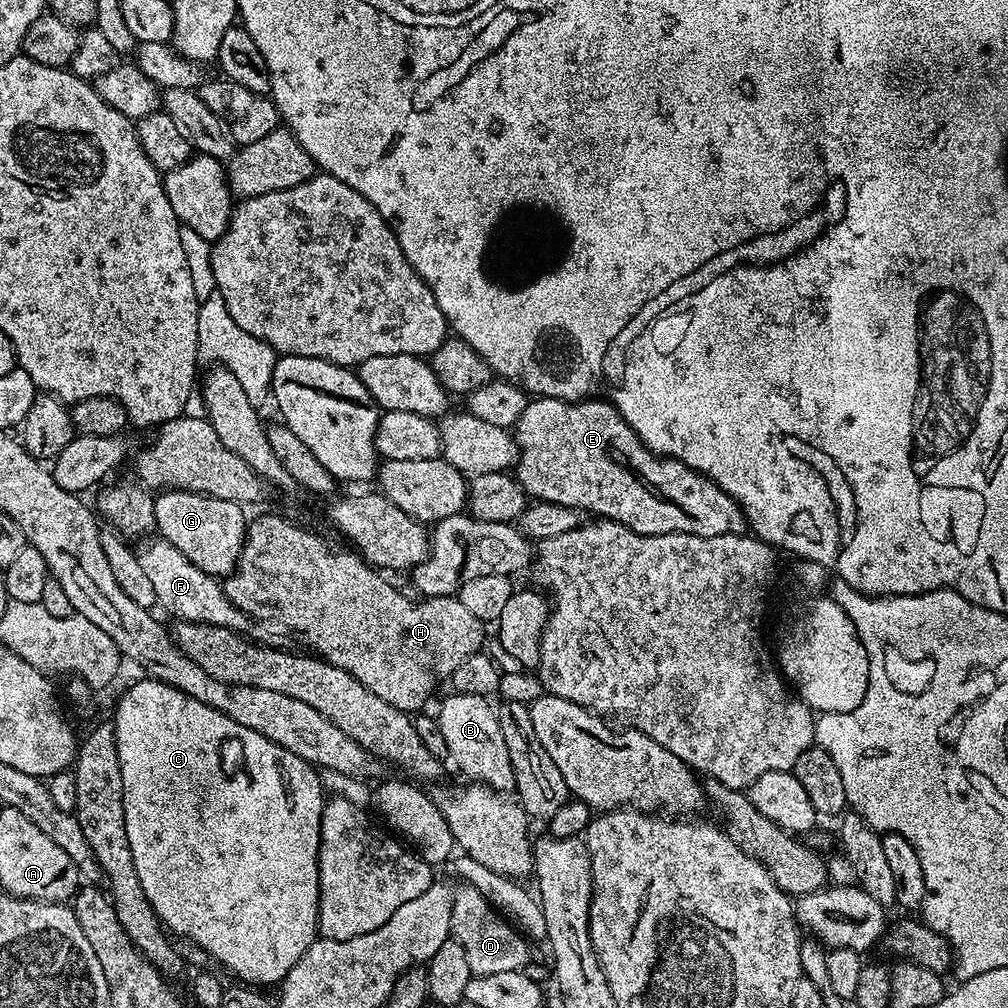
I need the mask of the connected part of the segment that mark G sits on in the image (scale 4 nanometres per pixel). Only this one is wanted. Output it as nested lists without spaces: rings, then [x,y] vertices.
[[[164,490],[156,496],[154,506],[156,532],[182,550],[207,576],[227,578],[236,569],[244,545],[246,519],[240,508],[243,507],[235,500],[204,496],[200,492]]]

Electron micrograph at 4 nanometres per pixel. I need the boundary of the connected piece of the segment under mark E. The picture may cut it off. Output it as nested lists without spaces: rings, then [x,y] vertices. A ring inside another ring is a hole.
[[[553,396],[529,399],[526,410],[522,410],[522,418],[518,418],[516,423],[514,437],[518,453],[514,475],[524,493],[533,501],[545,500],[558,506],[568,506],[581,514],[593,512],[593,517],[615,520],[643,536],[692,534],[714,538],[745,531],[743,511],[732,497],[693,468],[649,451],[607,399],[589,398],[579,402],[559,400]]]

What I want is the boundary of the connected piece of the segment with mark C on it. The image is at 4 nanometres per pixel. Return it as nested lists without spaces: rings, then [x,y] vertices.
[[[143,678],[143,679],[144,679],[144,680],[140,680],[140,681],[138,681],[138,682],[137,682],[137,684],[132,684],[132,685],[130,685],[130,686],[129,686],[129,688],[128,688],[128,689],[126,689],[126,690],[125,690],[125,692],[124,692],[124,693],[122,693],[122,694],[121,694],[121,696],[120,696],[120,701],[118,701],[118,702],[117,702],[117,704],[116,704],[116,720],[115,720],[115,719],[114,719],[114,727],[115,727],[115,729],[116,729],[116,745],[117,745],[117,746],[118,746],[118,762],[119,762],[119,763],[120,763],[120,765],[121,765],[121,766],[122,766],[122,806],[123,806],[123,807],[124,807],[124,813],[125,813],[125,814],[126,814],[126,838],[130,838],[130,854],[134,854],[134,870],[138,870],[138,882],[142,882],[142,890],[143,890],[143,891],[144,891],[144,893],[145,893],[145,894],[146,894],[146,898],[147,898],[147,899],[148,899],[148,901],[149,901],[149,902],[150,902],[150,906],[151,906],[151,907],[152,907],[152,908],[153,908],[153,910],[155,910],[155,911],[156,911],[156,917],[157,917],[157,918],[158,918],[158,919],[160,919],[160,922],[161,922],[161,925],[163,925],[163,927],[164,927],[164,928],[165,928],[165,929],[167,929],[167,931],[168,931],[168,932],[169,932],[169,933],[172,933],[172,934],[174,934],[174,932],[177,932],[177,934],[178,934],[178,935],[180,935],[180,936],[184,936],[184,937],[180,937],[180,938],[183,938],[183,939],[184,939],[184,940],[185,940],[185,941],[188,941],[188,942],[191,942],[191,943],[193,943],[193,944],[196,944],[196,945],[197,945],[197,947],[199,947],[199,948],[201,948],[201,950],[203,950],[203,952],[205,952],[205,954],[207,954],[207,955],[208,955],[208,957],[209,957],[209,958],[211,958],[211,959],[212,959],[212,960],[213,960],[213,961],[215,961],[215,960],[217,960],[217,962],[218,962],[218,963],[220,963],[220,964],[221,964],[221,966],[222,966],[222,967],[224,967],[224,968],[229,968],[229,970],[230,970],[230,971],[232,971],[232,972],[233,972],[233,974],[234,974],[234,975],[236,975],[236,976],[237,976],[237,978],[238,978],[238,979],[240,979],[240,980],[237,980],[237,981],[240,981],[240,982],[243,982],[243,983],[244,983],[244,984],[245,984],[245,985],[248,985],[248,986],[264,986],[264,985],[260,985],[260,984],[273,984],[273,986],[276,986],[276,985],[279,985],[279,984],[280,984],[280,983],[281,983],[281,981],[283,981],[283,978],[284,978],[284,976],[285,976],[285,974],[286,974],[286,973],[287,973],[287,972],[289,972],[289,971],[290,971],[290,970],[291,970],[291,968],[292,968],[292,967],[293,967],[293,966],[294,966],[294,962],[298,962],[298,958],[302,958],[302,954],[306,954],[306,950],[307,950],[307,949],[308,949],[308,948],[309,948],[309,946],[310,946],[310,945],[312,945],[312,942],[313,942],[313,940],[315,940],[315,939],[317,939],[317,936],[318,936],[318,925],[319,925],[319,922],[320,922],[320,879],[319,879],[319,878],[318,878],[318,862],[319,862],[319,861],[320,861],[320,823],[321,823],[321,822],[322,822],[322,814],[323,814],[323,813],[324,813],[324,806],[325,806],[325,803],[326,803],[326,795],[325,795],[325,796],[324,796],[324,788],[323,788],[323,786],[322,786],[322,785],[320,785],[320,776],[321,776],[321,773],[320,773],[320,772],[319,772],[319,771],[316,771],[316,770],[314,770],[314,768],[313,768],[313,765],[310,765],[310,764],[307,764],[307,762],[305,762],[305,761],[304,761],[304,760],[303,760],[303,759],[302,759],[302,758],[298,758],[298,754],[294,754],[294,753],[293,753],[293,752],[291,752],[291,751],[290,751],[290,750],[286,750],[286,749],[285,749],[285,748],[283,748],[283,747],[282,747],[282,746],[278,746],[278,745],[277,745],[277,744],[275,744],[275,743],[274,743],[274,742],[270,742],[270,738],[266,738],[266,737],[265,737],[265,736],[263,736],[263,735],[262,735],[262,734],[258,734],[258,730],[250,730],[250,726],[238,726],[238,722],[234,722],[234,721],[233,721],[233,720],[232,720],[232,719],[230,719],[230,718],[229,718],[229,716],[227,716],[227,715],[226,715],[226,714],[222,714],[222,713],[221,713],[221,712],[219,712],[219,711],[218,711],[218,710],[214,710],[214,709],[213,709],[213,708],[211,708],[211,707],[210,707],[210,706],[206,706],[206,705],[205,705],[205,704],[203,704],[203,703],[202,703],[202,702],[198,702],[198,701],[197,701],[197,700],[195,700],[195,699],[194,699],[194,698],[190,698],[190,697],[189,697],[189,696],[187,696],[187,695],[186,695],[186,694],[185,694],[185,693],[184,693],[184,692],[179,692],[179,690],[177,690],[177,689],[176,689],[176,688],[175,688],[175,687],[174,687],[174,686],[170,686],[170,685],[169,685],[169,684],[164,684],[164,683],[162,683],[162,682],[161,682],[161,680],[154,680],[154,679],[151,679],[151,678]]]

